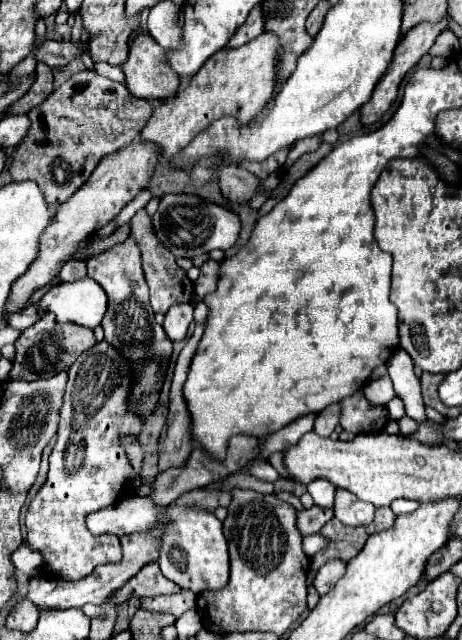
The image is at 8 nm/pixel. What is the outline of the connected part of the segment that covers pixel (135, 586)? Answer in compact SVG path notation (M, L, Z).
M148 564L146 568L142 568L142 572L138 572L138 576L134 576L134 580L130 580L130 584L126 584L126 588L122 588L122 592L112 596L114 604L122 604L126 600L130 600L132 596L136 598L144 598L144 596L158 596L158 594L170 594L180 590L178 586L174 586L168 578L162 576L158 564Z

